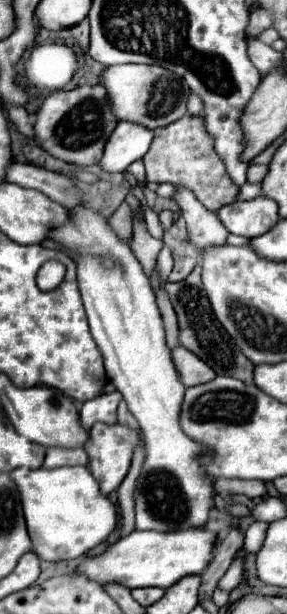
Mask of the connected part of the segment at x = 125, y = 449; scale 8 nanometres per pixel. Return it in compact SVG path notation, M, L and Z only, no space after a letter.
M92 426L84 450L88 454L88 468L100 484L100 492L108 496L114 492L130 468L130 458L134 446L138 444L138 434L132 428L114 426Z

